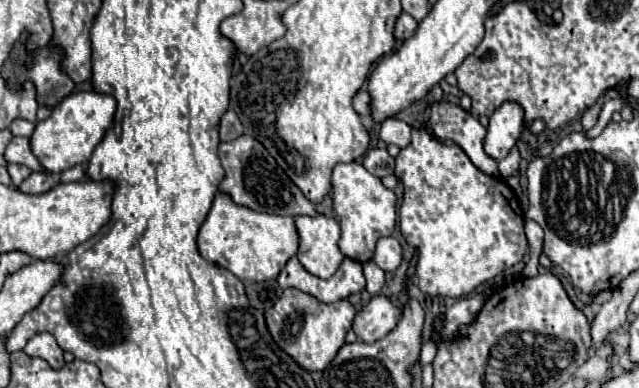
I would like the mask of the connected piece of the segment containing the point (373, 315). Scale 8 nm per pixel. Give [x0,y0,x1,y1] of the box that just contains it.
[353,296,401,342]

